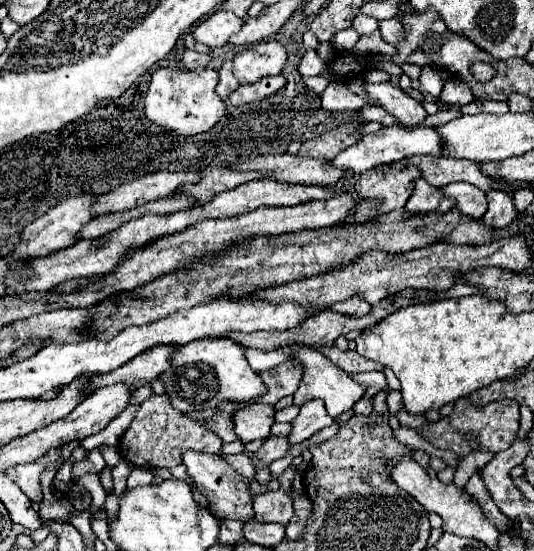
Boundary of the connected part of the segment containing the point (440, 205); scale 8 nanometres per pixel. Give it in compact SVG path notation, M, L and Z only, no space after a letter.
M416 180L416 184L412 184L414 192L408 200L408 204L404 206L404 210L408 214L428 214L428 212L446 212L450 208L454 208L454 202L444 198L440 194L438 188L432 188L426 180Z

